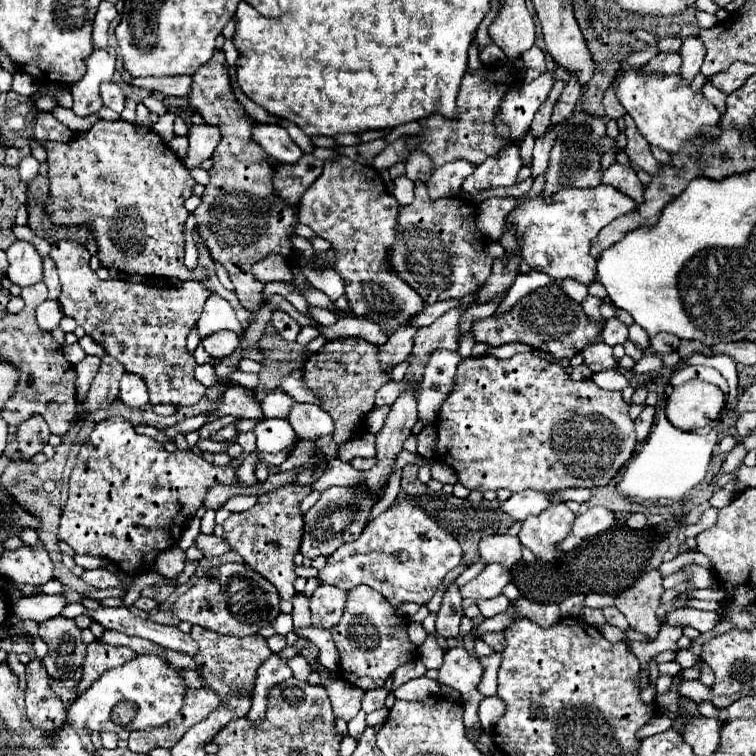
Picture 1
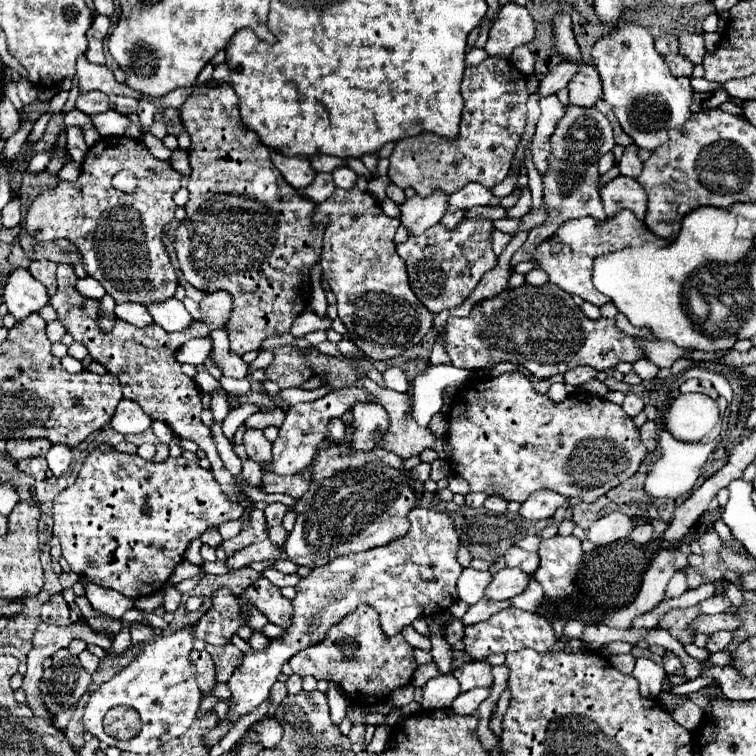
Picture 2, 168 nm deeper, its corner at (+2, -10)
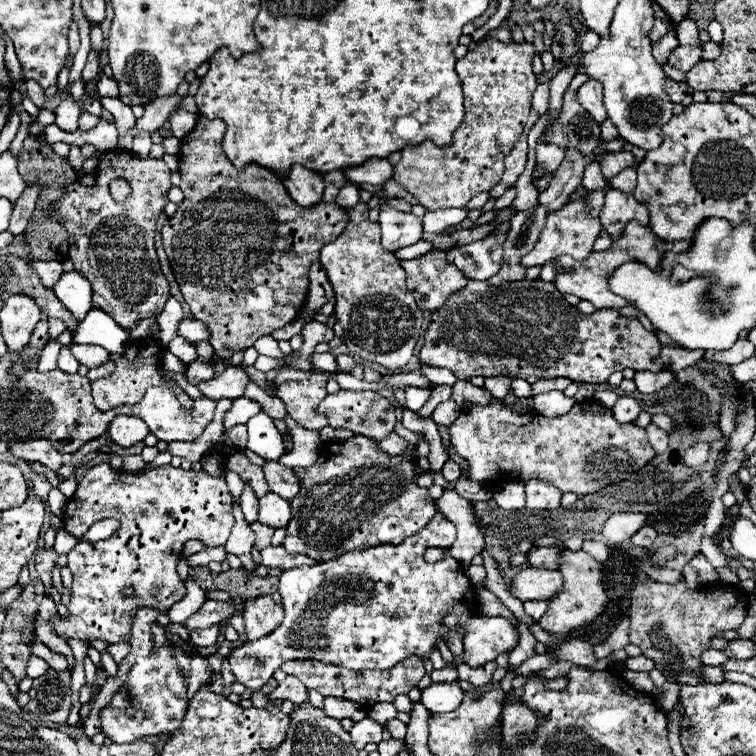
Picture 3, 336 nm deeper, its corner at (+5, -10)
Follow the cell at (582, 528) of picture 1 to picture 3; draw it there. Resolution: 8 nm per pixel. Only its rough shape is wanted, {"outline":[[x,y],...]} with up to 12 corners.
{"outline":[[617,512],[603,526],[611,544],[629,540],[645,524],[645,514]]}

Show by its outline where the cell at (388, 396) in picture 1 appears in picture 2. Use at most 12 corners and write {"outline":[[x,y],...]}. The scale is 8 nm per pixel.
{"outline":[[356,404],[352,442],[358,452],[380,448],[390,420],[380,404]]}

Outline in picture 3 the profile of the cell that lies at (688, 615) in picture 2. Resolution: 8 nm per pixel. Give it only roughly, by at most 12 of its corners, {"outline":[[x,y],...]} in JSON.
{"outline":[[637,582],[631,644],[679,684],[701,682],[709,638],[749,594]]}

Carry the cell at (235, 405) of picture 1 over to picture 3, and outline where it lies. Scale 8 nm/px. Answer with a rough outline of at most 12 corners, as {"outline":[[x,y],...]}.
{"outline":[[265,460],[271,492],[289,502],[299,492],[293,468]]}

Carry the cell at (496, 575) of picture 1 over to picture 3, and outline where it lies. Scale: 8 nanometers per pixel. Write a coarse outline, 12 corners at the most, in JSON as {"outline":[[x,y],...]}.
{"outline":[[519,568],[511,594],[521,602],[559,592],[557,570]]}

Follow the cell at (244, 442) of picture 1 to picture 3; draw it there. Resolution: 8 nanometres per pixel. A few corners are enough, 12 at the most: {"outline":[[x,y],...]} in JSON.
{"outline":[[245,484],[241,510],[247,522],[257,520],[259,498]]}

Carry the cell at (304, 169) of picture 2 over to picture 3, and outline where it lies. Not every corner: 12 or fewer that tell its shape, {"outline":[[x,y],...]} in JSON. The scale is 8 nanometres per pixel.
{"outline":[[293,164],[281,176],[289,196],[303,206],[321,202],[319,172]]}

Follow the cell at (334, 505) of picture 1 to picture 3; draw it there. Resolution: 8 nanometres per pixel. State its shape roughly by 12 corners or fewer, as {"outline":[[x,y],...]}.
{"outline":[[365,436],[297,468],[285,550],[399,544],[435,514],[415,466]]}

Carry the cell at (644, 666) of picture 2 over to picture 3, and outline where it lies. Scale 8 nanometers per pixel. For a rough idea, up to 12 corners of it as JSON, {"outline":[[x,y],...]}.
{"outline":[[627,658],[625,668],[651,672],[655,662],[645,658]]}

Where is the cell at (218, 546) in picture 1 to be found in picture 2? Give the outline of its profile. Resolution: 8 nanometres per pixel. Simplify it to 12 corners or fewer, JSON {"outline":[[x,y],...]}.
{"outline":[[270,540],[250,544],[226,558],[230,570],[250,562],[280,560],[282,548]]}

